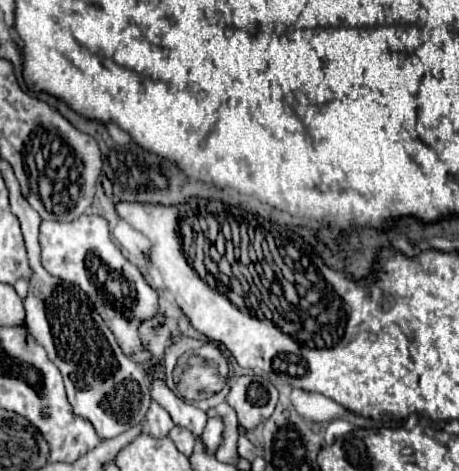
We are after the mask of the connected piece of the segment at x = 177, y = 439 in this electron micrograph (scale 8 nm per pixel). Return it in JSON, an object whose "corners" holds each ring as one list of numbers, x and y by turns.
{"corners":[[173,427,171,431,169,431,169,437,173,439,173,443,175,443,175,447,183,453,183,455,191,455,191,451,193,451,193,447,195,447,195,439,193,439,193,435,189,433,189,431,185,431,183,427]]}

